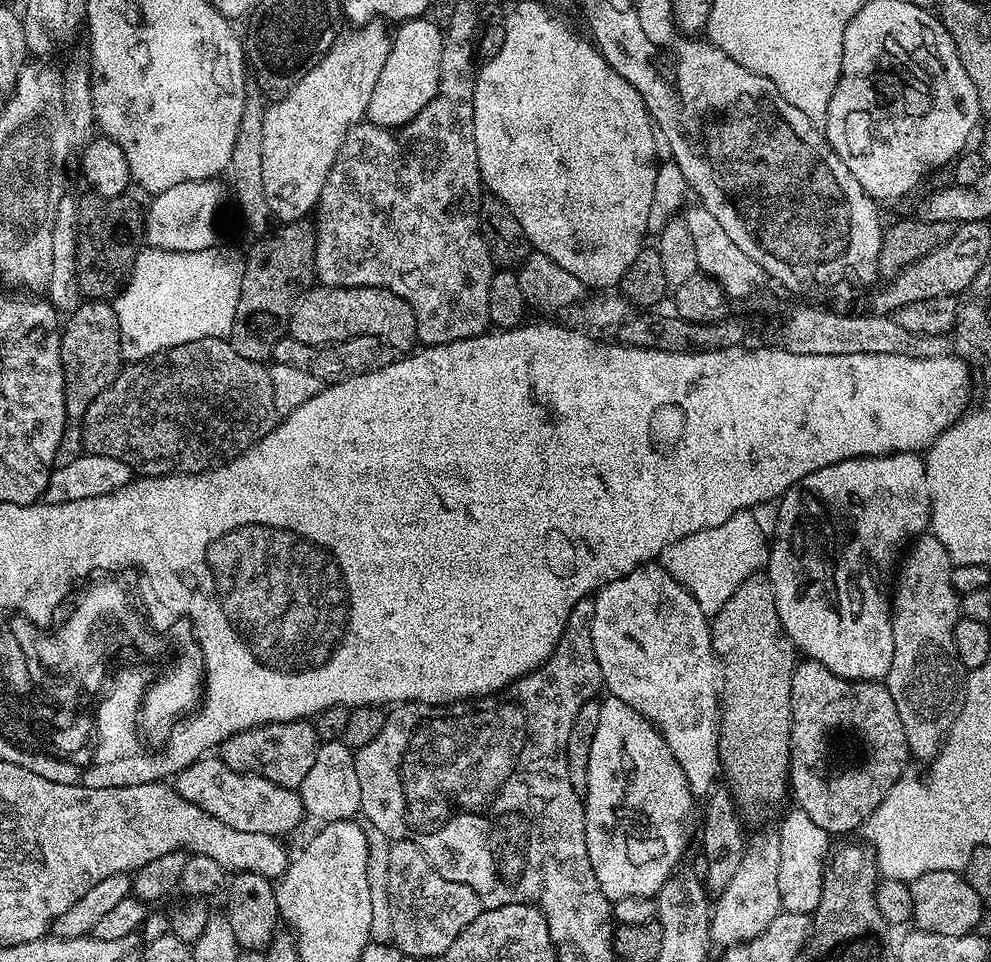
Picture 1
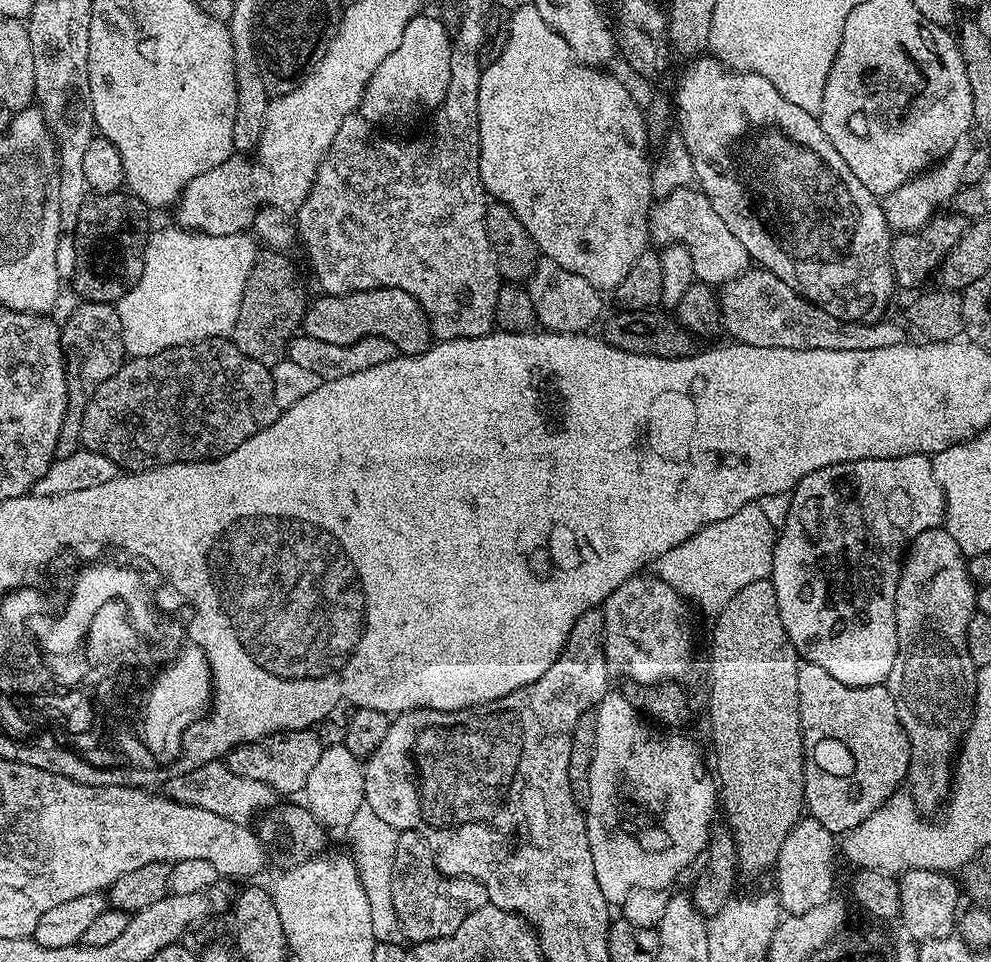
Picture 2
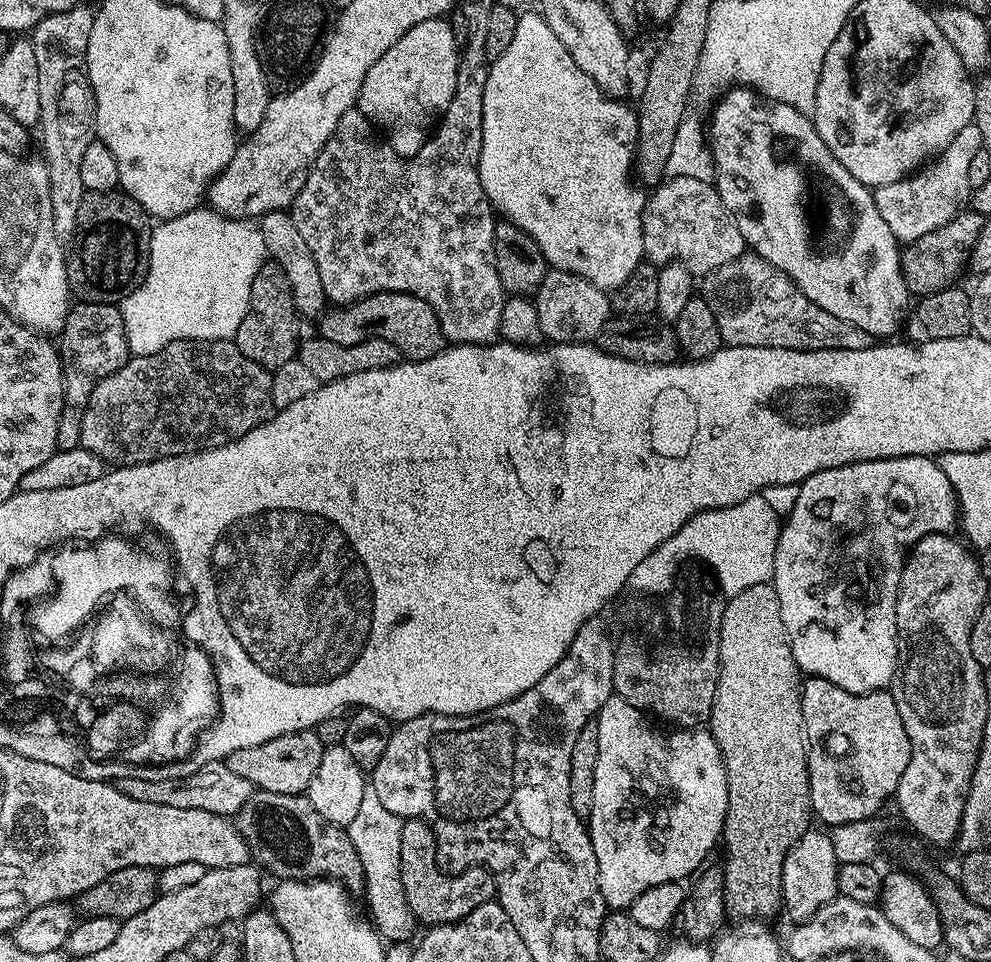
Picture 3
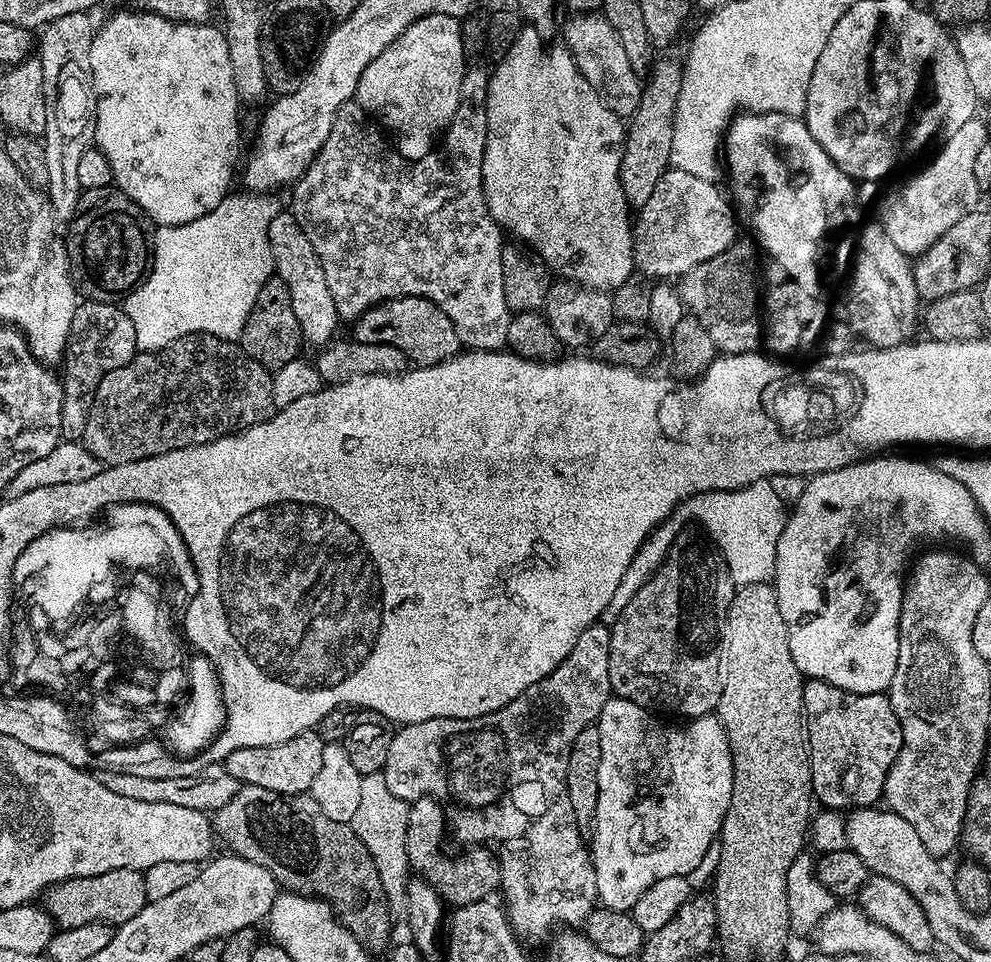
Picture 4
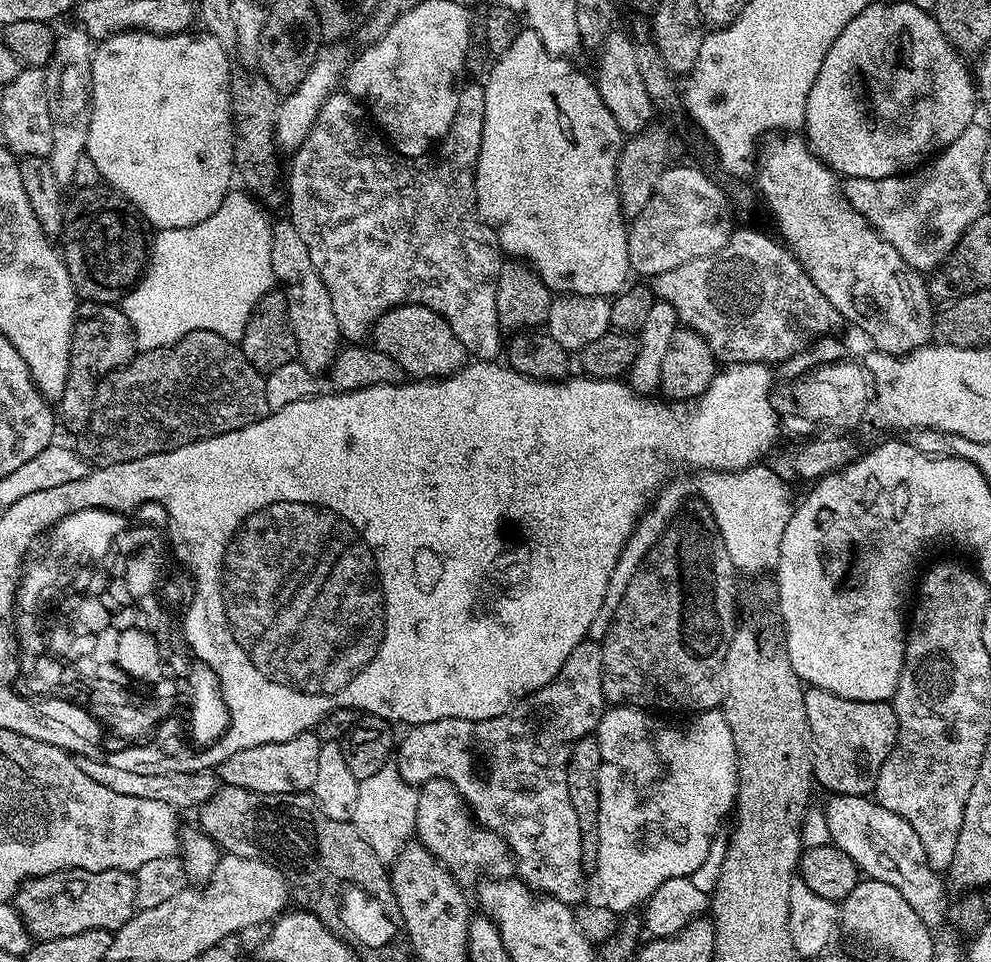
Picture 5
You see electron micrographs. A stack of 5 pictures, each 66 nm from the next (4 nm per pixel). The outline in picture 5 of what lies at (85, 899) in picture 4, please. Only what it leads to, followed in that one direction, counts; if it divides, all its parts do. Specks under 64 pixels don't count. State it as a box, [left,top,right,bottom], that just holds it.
[14,868,138,941]

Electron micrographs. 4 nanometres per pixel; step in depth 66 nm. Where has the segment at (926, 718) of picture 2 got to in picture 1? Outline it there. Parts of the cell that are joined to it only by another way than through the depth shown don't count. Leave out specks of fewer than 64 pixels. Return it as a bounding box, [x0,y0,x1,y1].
[886,534,966,762]

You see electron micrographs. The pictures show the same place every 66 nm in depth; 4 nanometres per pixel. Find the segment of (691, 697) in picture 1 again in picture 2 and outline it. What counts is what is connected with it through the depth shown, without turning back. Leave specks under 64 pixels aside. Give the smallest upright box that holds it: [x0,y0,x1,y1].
[602,574,692,685]

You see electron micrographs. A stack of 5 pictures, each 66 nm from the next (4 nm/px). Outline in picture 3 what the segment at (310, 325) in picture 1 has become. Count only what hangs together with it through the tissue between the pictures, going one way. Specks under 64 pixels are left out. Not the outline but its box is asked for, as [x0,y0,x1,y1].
[319,292,446,361]

